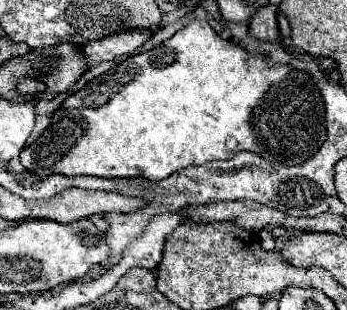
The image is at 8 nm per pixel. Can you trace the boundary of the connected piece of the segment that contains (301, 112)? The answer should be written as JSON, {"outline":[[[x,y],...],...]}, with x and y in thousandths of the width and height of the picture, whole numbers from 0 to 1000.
{"outline":[[[562,58],[527,97],[516,97],[499,123],[476,129],[464,148],[435,155],[412,174],[372,181],[366,194],[343,200],[326,226],[303,232],[297,245],[262,258],[245,284],[205,303],[176,335],[176,348],[153,368],[141,413],[89,471],[78,471],[61,490],[61,529],[72,548],[84,548],[118,574],[135,574],[141,561],[187,561],[187,568],[256,561],[256,568],[303,568],[303,574],[429,574],[429,581],[470,581],[470,574],[493,568],[499,555],[539,542],[539,535],[556,535],[556,529],[591,529],[602,516],[660,516],[666,503],[677,503],[695,484],[735,490],[735,497],[746,497],[764,516],[781,516],[793,529],[821,529],[821,535],[867,529],[885,510],[896,510],[925,477],[925,465],[937,458],[937,439],[942,439],[942,413],[931,413],[931,400],[937,400],[937,329],[931,329],[931,310],[925,310],[919,284],[908,277],[908,258],[896,239],[850,226],[833,206],[787,206],[775,194],[781,187],[769,174],[746,174],[746,168],[718,174],[683,135],[643,129],[591,65]]]}

